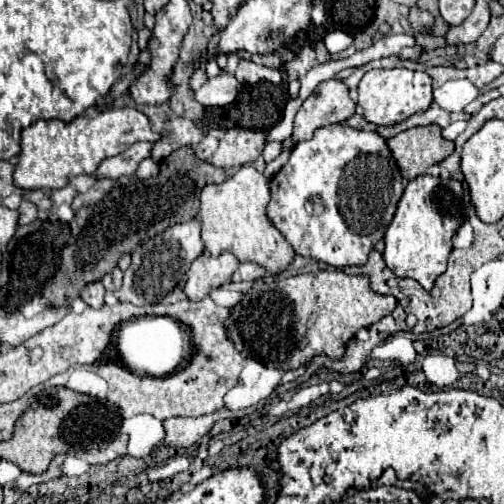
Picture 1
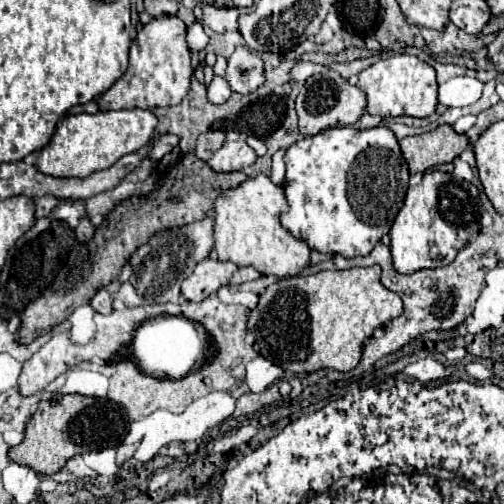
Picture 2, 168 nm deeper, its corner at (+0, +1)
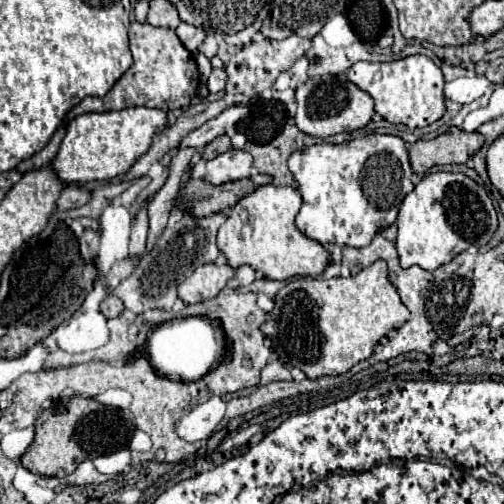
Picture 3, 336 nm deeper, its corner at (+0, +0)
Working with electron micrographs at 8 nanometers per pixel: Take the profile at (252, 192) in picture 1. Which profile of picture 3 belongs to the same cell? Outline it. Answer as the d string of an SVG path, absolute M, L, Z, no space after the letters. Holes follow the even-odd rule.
M263 185L257 187L253 193L245 195L233 209L231 215L227 217L227 221L219 227L217 233L217 247L221 249L221 253L227 257L227 263L237 269L241 265L249 265L253 267L257 273L261 273L267 279L277 279L277 281L285 281L291 277L319 277L323 273L323 269L327 267L327 251L321 243L305 237L297 227L295 227L295 215L301 209L301 195L295 187L289 185Z

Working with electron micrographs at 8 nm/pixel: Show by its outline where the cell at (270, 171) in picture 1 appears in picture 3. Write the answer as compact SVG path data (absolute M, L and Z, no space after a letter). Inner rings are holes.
M335 75L329 81L315 77L309 79L305 85L301 85L295 93L297 99L297 113L295 113L295 125L299 131L311 135L311 137L331 137L335 133L343 131L355 131L365 127L371 121L373 111L373 99L369 93L361 91L357 85L353 85L343 75Z

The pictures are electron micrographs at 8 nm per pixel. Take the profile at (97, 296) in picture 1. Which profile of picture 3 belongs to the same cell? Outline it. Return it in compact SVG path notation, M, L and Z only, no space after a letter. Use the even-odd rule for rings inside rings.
M107 295L103 301L101 301L101 313L105 315L105 317L109 317L109 319L113 319L113 317L119 317L121 313L123 313L123 301L119 299L119 297L115 297L115 295Z

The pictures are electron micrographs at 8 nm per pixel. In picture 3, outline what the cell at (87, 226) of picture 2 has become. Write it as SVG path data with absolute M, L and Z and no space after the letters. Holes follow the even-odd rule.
M85 229L78 239L80 255L85 261L91 261L99 249L99 233L93 229Z

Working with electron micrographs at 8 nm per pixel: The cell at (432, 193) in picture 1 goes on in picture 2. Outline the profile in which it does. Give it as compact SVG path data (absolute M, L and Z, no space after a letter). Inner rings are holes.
M431 170L423 174L421 184L409 186L405 204L399 210L393 226L391 226L391 254L393 254L393 266L401 274L411 274L425 268L439 268L445 264L451 264L457 256L457 252L469 242L471 236L479 234L481 230L481 202L479 202L479 190L465 180L457 180L453 174L445 174L439 170Z

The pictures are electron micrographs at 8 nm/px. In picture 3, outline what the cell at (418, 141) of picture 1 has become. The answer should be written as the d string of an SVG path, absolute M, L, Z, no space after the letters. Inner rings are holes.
M455 127L455 131L447 131L437 135L431 141L415 141L409 145L411 167L417 175L425 175L433 165L453 165L465 163L473 153L485 143L481 133L467 133Z

